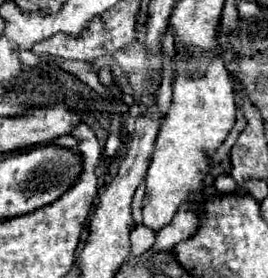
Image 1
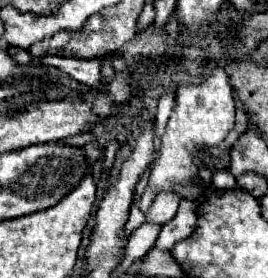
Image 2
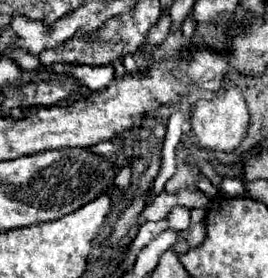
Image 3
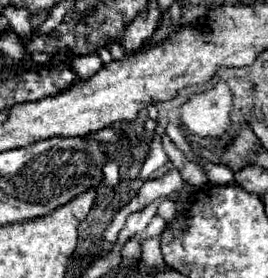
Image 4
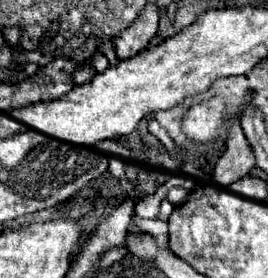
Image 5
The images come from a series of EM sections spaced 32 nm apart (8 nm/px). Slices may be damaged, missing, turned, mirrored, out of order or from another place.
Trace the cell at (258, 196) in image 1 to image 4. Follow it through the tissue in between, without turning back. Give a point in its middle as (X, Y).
(258, 181)

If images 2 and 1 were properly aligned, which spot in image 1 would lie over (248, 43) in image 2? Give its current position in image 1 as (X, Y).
(251, 43)

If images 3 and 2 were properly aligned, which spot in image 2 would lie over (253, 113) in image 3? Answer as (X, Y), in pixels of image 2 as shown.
(239, 101)

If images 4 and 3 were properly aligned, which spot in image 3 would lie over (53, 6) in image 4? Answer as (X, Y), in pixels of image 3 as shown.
(66, 17)

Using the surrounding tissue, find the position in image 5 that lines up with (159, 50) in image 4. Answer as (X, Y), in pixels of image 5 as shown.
(155, 57)

